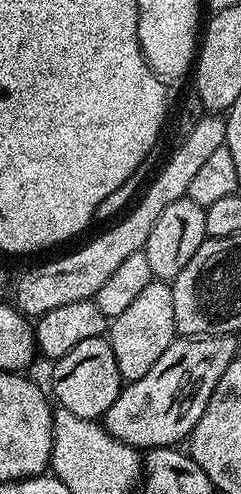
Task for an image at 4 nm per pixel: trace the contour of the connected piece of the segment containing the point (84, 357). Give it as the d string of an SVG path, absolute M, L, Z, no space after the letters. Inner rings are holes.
M107 337L82 340L66 356L55 359L52 370L52 390L55 401L65 410L79 418L103 419L104 413L118 400L122 389L122 379L118 372L118 360L110 348Z

